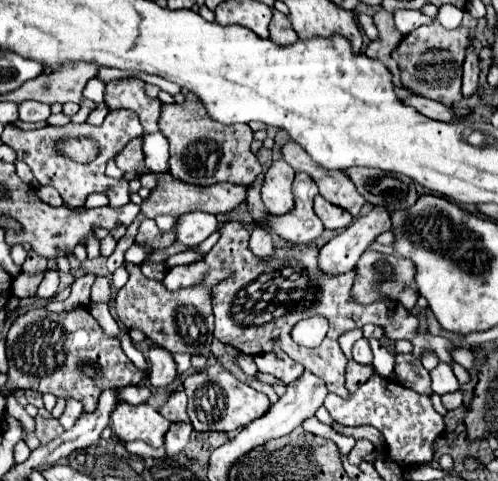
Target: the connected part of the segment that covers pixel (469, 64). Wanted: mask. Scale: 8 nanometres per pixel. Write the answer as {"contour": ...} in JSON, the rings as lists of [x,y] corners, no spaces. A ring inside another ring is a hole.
{"contour":[[[467,52],[463,62],[463,96],[471,96],[479,86],[479,56],[477,52]]]}

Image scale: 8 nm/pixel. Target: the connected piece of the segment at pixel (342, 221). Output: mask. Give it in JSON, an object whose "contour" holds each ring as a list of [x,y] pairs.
{"contour":[[[321,194],[315,196],[315,208],[313,210],[321,218],[321,222],[325,224],[325,228],[329,228],[329,230],[337,230],[337,228],[349,226],[351,218],[353,218],[345,208],[329,204]]]}

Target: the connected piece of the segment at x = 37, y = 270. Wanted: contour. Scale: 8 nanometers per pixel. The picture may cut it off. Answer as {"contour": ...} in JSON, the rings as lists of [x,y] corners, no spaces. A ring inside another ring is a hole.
{"contour":[[[33,250],[27,252],[27,260],[23,264],[25,274],[41,274],[47,270],[47,260],[43,256],[37,256]]]}

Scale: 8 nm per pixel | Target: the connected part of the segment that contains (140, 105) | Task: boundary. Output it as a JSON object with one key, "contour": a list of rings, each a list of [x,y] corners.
{"contour":[[[121,78],[111,80],[105,86],[105,104],[109,110],[129,108],[141,116],[143,136],[159,132],[159,98],[145,94],[145,82],[139,78]]]}

